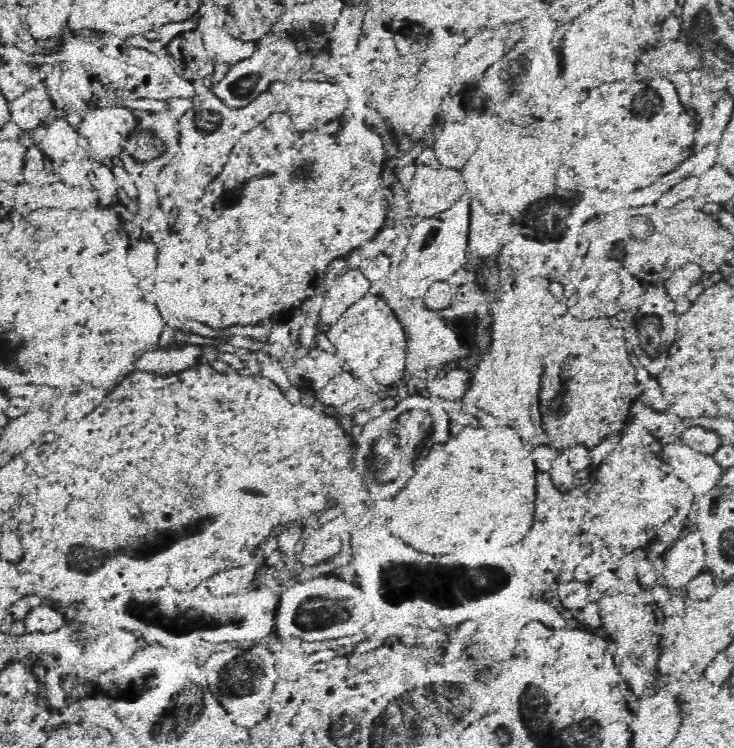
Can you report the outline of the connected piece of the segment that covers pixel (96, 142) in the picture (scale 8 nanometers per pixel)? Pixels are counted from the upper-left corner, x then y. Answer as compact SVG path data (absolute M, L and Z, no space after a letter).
M118 104L94 106L84 116L80 132L88 140L90 150L96 158L112 158L120 152L134 120L136 118L130 108Z

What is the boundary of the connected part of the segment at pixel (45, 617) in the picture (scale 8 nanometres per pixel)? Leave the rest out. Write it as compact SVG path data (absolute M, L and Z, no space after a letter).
M38 606L24 618L28 632L54 632L62 626L62 622L64 616L50 606Z

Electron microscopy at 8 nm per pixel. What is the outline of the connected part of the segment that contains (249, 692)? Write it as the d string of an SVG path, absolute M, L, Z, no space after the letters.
M264 646L218 652L204 664L202 676L212 696L226 710L226 714L236 726L250 730L268 716L270 696L276 686L276 656Z

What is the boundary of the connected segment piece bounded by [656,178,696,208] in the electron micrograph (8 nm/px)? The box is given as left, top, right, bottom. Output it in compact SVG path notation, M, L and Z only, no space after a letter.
M690 178L690 180L680 180L678 184L672 184L670 188L666 188L662 192L662 196L656 200L656 206L658 208L672 208L674 204L686 200L692 196L696 188L696 178Z

